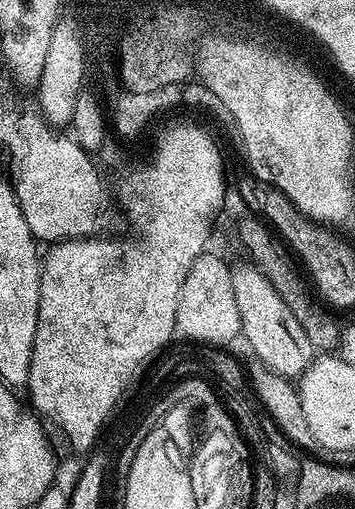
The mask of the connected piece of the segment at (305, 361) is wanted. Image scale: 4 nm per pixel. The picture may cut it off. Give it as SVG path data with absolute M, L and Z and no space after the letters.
M252 265L236 268L233 271L233 284L235 305L239 305L241 335L257 354L256 362L290 381L304 375L315 358L315 352L311 341L307 341L307 333L303 333L299 321L295 321L295 313L287 309L287 301L275 293L265 274Z

